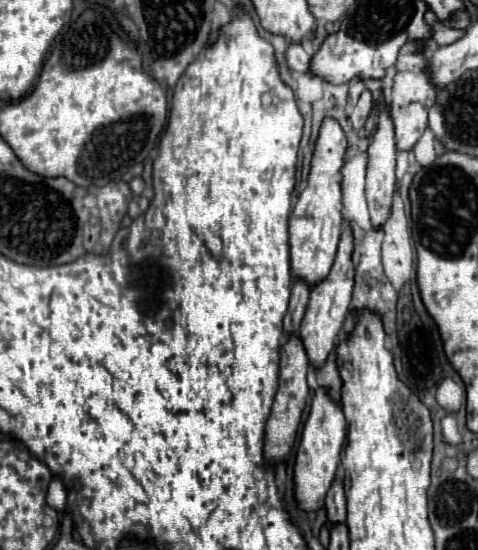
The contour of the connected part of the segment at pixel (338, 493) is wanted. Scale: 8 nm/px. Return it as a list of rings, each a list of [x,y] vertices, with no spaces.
[[[334,480],[332,488],[326,494],[326,514],[328,514],[328,526],[336,526],[346,520],[346,498],[344,498],[344,488],[340,480]]]

